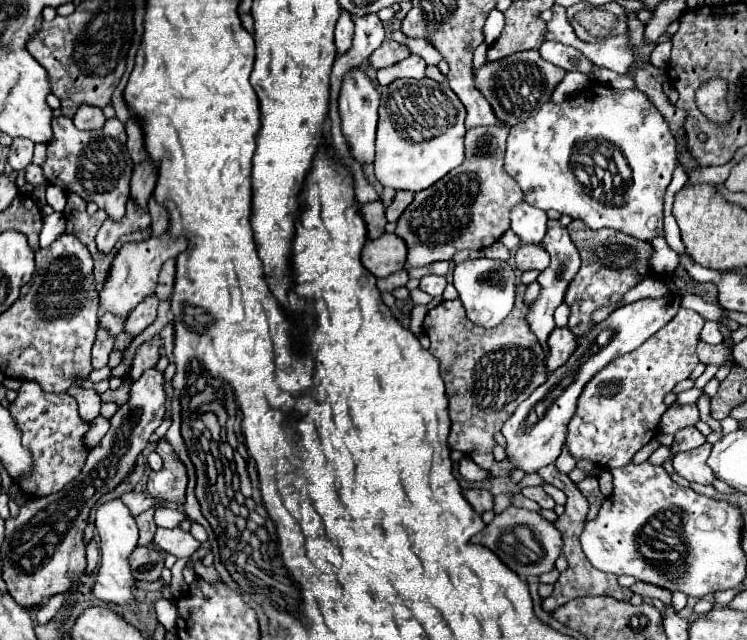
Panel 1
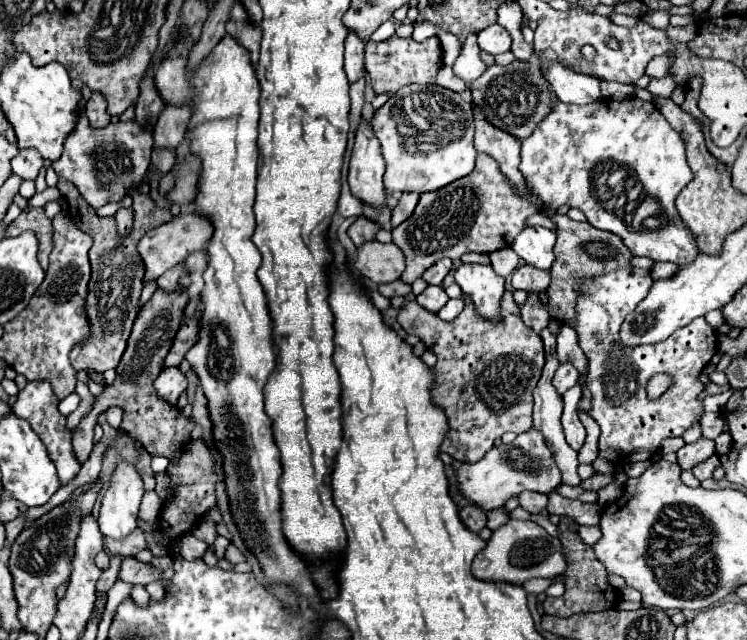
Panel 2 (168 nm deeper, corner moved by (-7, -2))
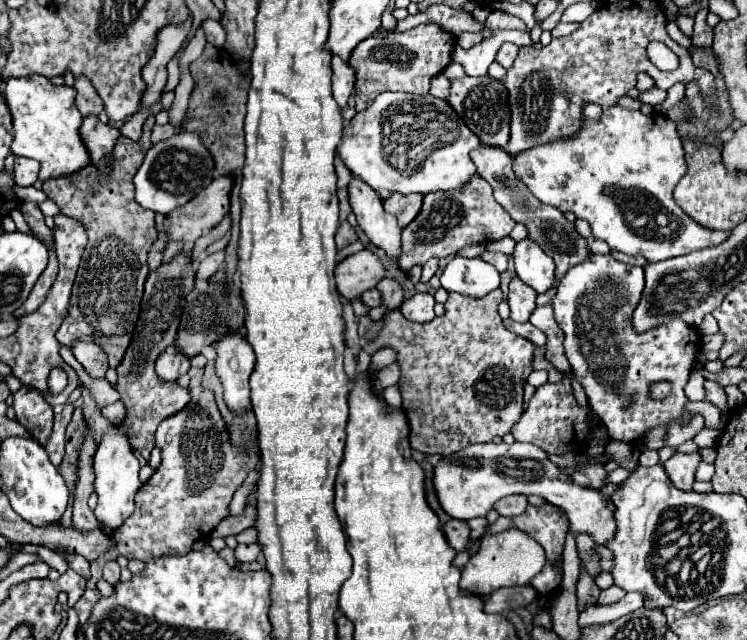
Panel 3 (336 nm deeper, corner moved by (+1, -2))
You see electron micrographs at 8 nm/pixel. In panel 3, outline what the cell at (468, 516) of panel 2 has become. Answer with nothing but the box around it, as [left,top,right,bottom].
[444,519,470,553]

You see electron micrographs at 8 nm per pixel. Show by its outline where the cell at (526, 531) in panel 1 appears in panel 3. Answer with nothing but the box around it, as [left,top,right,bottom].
[460,529,546,597]

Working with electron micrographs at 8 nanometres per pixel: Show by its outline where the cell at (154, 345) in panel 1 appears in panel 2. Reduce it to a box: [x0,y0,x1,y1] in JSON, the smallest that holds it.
[166,317,198,367]

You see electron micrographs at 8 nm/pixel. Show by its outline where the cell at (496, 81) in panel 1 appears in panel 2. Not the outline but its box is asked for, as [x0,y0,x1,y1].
[468,61,556,141]

